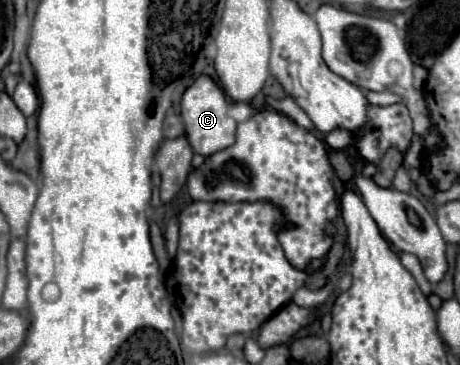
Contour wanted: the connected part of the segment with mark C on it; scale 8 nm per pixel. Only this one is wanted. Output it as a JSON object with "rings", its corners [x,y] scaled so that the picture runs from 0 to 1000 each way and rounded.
{"rings":[[[450,205],[428,211],[428,222],[398,255],[393,321],[402,337],[411,392],[424,419],[450,430],[450,425],[463,425],[463,419],[507,397],[511,332],[498,315],[498,282],[489,271],[489,255],[480,255],[480,238],[459,211],[450,211]]]}

